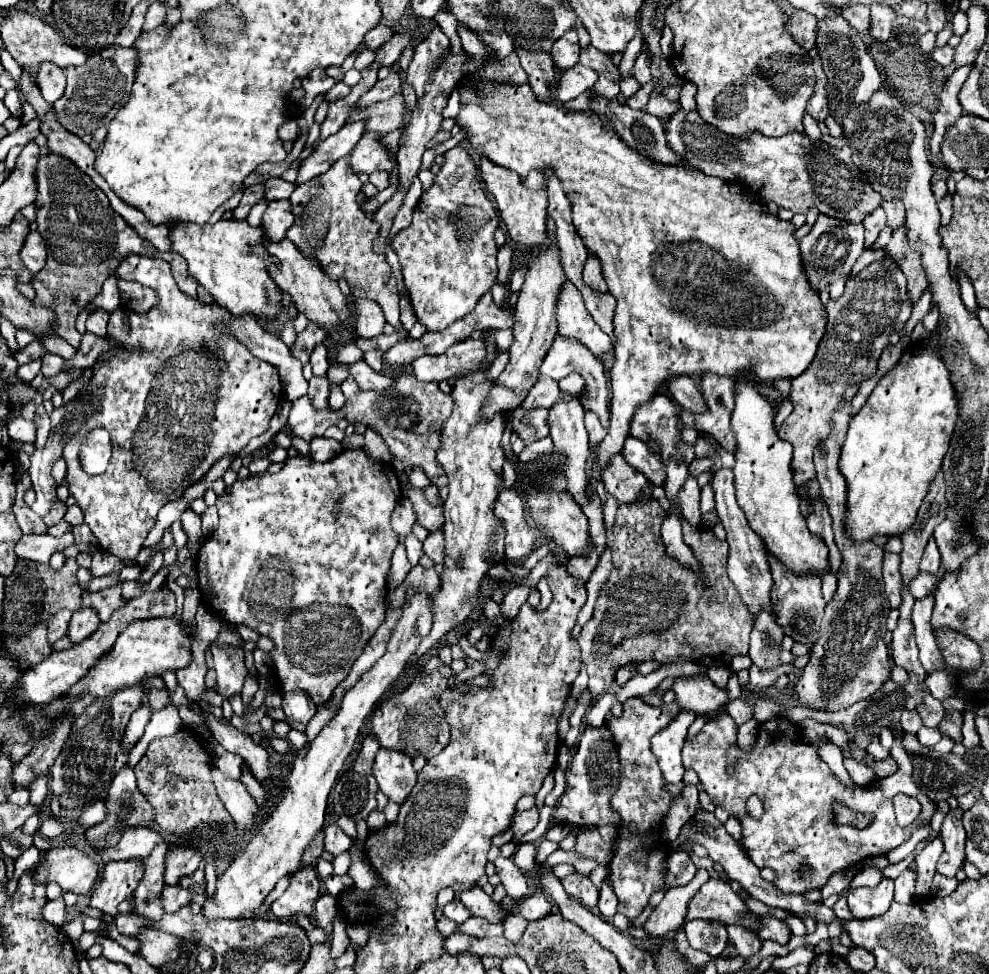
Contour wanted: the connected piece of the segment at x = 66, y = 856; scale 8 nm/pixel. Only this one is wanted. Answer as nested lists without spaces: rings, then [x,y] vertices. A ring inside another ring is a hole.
[[[59,847],[47,851],[43,863],[33,875],[39,883],[57,881],[63,891],[87,895],[99,877],[99,867],[93,857],[83,851],[75,847]]]

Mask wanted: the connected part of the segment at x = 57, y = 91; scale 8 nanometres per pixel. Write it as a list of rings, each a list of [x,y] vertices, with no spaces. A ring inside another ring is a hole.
[[[43,63],[37,71],[35,83],[41,89],[41,95],[49,103],[55,103],[65,91],[65,71],[53,63]]]

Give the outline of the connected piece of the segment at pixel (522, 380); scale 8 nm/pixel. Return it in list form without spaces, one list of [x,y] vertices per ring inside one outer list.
[[[549,247],[543,255],[531,261],[523,289],[517,299],[515,307],[515,325],[513,325],[513,343],[509,347],[509,363],[505,371],[497,377],[497,387],[489,391],[489,403],[485,405],[485,419],[489,415],[497,415],[497,411],[511,411],[523,403],[527,397],[529,389],[535,385],[539,367],[543,363],[543,357],[547,355],[555,335],[557,335],[557,325],[555,325],[555,303],[559,289],[565,283],[565,273],[559,261],[559,249]]]

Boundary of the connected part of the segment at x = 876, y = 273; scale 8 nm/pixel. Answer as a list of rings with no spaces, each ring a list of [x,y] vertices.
[[[887,257],[879,263],[871,263],[857,277],[847,281],[845,291],[839,299],[827,303],[827,329],[819,351],[809,369],[791,381],[791,403],[793,413],[785,419],[779,429],[779,437],[793,445],[793,483],[803,485],[815,479],[813,451],[821,439],[831,431],[831,415],[841,401],[843,391],[857,381],[873,377],[877,371],[877,359],[889,345],[887,337],[891,331],[901,331],[911,317],[911,305],[907,297],[907,281],[901,269]]]

